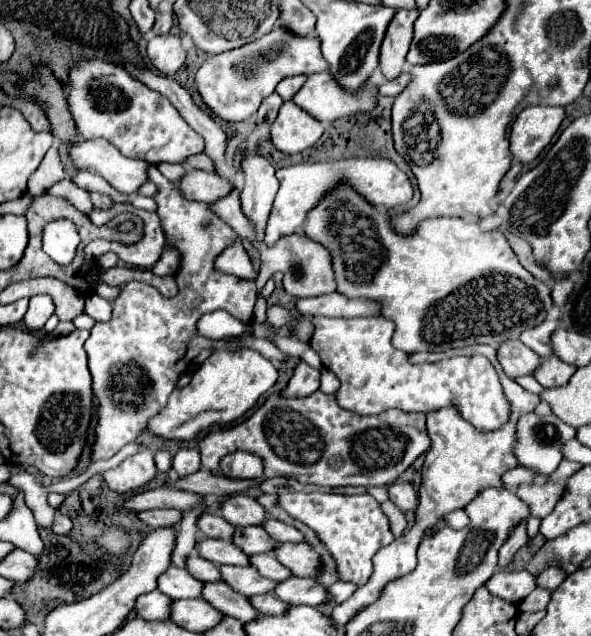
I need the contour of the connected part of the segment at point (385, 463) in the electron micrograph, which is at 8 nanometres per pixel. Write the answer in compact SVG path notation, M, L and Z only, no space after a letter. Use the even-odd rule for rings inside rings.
M316 390L306 398L282 398L280 394L272 394L248 420L232 428L210 432L200 442L202 466L208 468L210 472L218 472L218 462L222 456L234 450L248 450L264 460L266 478L290 476L302 484L318 484L318 486L388 486L428 448L430 436L426 432L424 414L386 410L374 416L374 420L370 420L356 412L340 408L336 396L324 394L320 390Z

